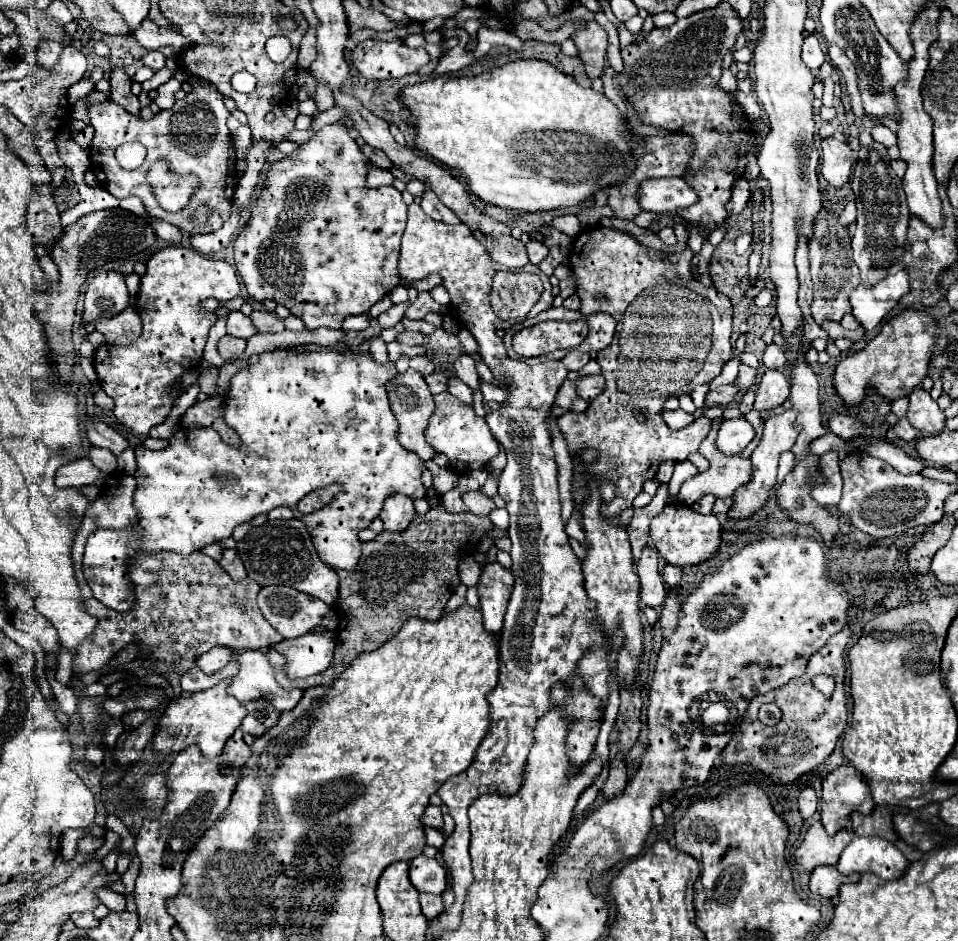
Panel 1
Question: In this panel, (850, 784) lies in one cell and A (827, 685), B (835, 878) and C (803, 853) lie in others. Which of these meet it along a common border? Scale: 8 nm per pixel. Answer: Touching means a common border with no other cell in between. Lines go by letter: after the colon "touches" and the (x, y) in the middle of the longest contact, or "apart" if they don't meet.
A: apart
B: apart
C: touches (827, 832)

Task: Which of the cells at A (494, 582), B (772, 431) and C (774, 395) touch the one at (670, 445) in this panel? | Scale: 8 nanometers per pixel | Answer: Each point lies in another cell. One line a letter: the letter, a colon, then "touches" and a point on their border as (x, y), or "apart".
A: apart
B: apart
C: apart

